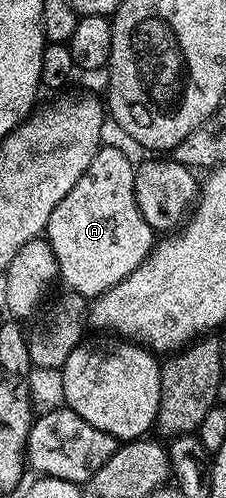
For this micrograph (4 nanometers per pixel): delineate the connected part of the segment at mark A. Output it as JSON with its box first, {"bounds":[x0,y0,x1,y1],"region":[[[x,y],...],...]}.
{"bounds":[44,146,156,301],"region":[[[99,146],[92,165],[48,217],[44,239],[55,254],[61,282],[69,290],[93,301],[108,289],[120,285],[150,256],[156,232],[149,227],[136,205],[135,164],[118,147]]]}

